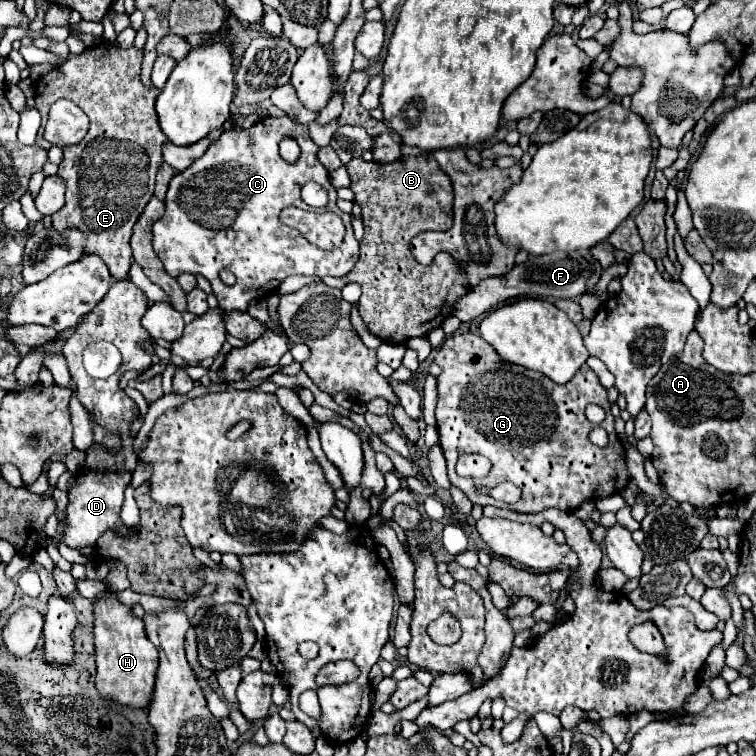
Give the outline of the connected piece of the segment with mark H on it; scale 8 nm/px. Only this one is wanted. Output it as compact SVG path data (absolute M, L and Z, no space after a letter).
M105 592L95 602L95 660L97 676L95 688L105 700L113 700L127 708L149 708L153 700L153 684L157 676L157 648L149 642L143 620L131 614L113 592Z

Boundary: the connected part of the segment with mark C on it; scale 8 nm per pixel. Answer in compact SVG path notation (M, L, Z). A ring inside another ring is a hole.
M283 116L283 118L261 118L249 130L231 128L231 130L223 132L221 138L209 146L205 156L195 160L187 170L173 176L173 180L169 184L167 200L165 200L165 214L153 224L153 248L155 248L157 256L161 258L161 262L165 264L167 274L175 278L181 272L189 272L189 274L201 272L211 282L213 294L217 296L219 306L223 310L243 310L243 312L247 312L251 300L267 298L267 296L275 294L279 284L287 276L293 276L293 274L345 276L357 262L359 242L353 236L351 216L341 212L335 206L337 192L331 186L329 174L323 168L323 164L319 162L317 154L319 154L319 146L311 140L307 126L297 124L287 116ZM283 136L293 136L297 140L297 144L301 146L301 158L295 164L285 162L279 154L279 142ZM307 182L317 182L327 190L329 202L323 210L337 212L341 216L345 228L347 228L341 248L337 248L333 252L325 252L325 250L309 244L297 230L279 222L279 212L285 206L297 206L303 210L313 210L311 206L307 206L301 200L301 188ZM221 268L229 268L235 274L237 282L233 286L225 286L219 280L217 272Z

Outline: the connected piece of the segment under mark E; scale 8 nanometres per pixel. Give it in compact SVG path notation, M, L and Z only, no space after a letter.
M107 40L99 42L93 48L83 50L81 54L69 54L67 62L53 68L49 74L37 80L35 84L35 102L37 110L41 114L41 128L37 134L37 145L48 150L52 145L43 137L44 127L48 120L48 114L53 102L61 98L73 100L91 120L91 128L81 144L63 148L63 160L59 164L59 176L67 184L67 202L65 206L55 212L53 226L61 232L67 226L77 226L79 230L87 232L89 240L85 246L85 254L99 254L103 262L109 266L109 272L113 278L123 280L127 278L129 266L131 266L131 234L137 218L145 210L145 204L153 196L155 188L155 176L163 164L161 148L167 142L167 136L161 132L155 112L155 98L159 90L147 90L141 80L141 60L143 60L143 48L119 48L117 44L111 44Z

